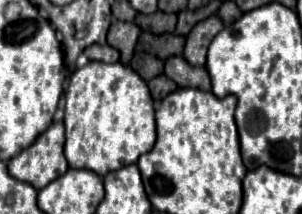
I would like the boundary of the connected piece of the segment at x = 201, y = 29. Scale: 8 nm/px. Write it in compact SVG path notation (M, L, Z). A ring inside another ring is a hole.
M210 16L202 22L198 22L192 32L186 36L186 48L184 48L184 58L194 64L194 66L204 66L206 64L206 52L212 42L212 38L224 28L224 22L220 16Z

